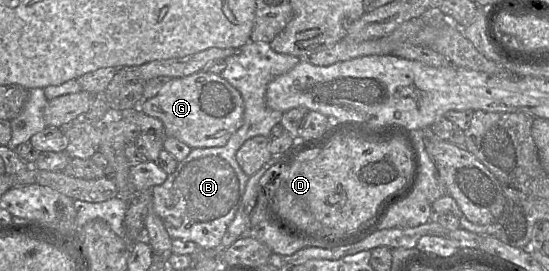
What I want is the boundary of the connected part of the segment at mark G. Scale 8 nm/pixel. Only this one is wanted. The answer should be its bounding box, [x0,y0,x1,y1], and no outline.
[139,70,244,148]

